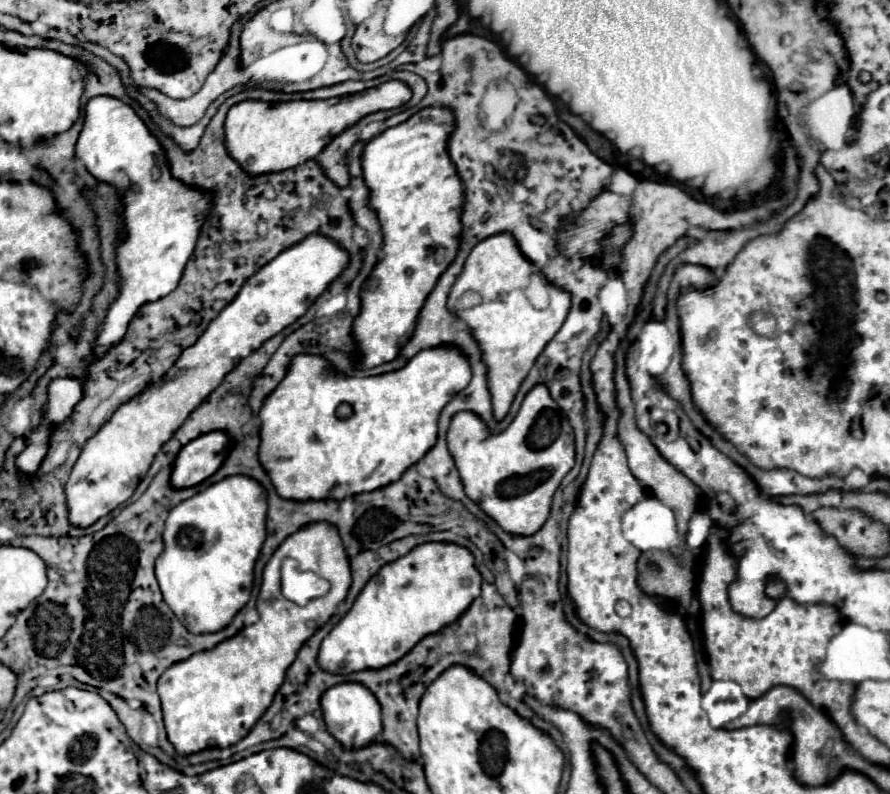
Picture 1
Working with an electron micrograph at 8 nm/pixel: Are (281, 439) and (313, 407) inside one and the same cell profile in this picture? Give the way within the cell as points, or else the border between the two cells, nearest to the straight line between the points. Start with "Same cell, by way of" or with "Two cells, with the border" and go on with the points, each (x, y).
Same cell, by way of (293, 419)

